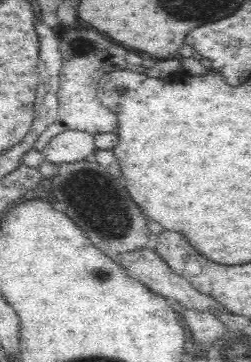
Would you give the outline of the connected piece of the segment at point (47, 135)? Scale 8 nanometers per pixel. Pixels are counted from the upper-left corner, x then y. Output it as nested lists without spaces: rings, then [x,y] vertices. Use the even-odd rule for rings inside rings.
[[[65,29],[59,37],[61,41],[61,55],[63,65],[61,68],[60,85],[58,89],[59,107],[57,119],[52,123],[31,145],[31,149],[41,152],[51,137],[66,129],[77,129],[89,133],[116,133],[118,128],[118,115],[105,107],[97,98],[95,87],[97,81],[105,73],[111,73],[116,69],[128,67],[125,55],[127,49],[109,41],[101,33],[95,33],[93,29]]]

